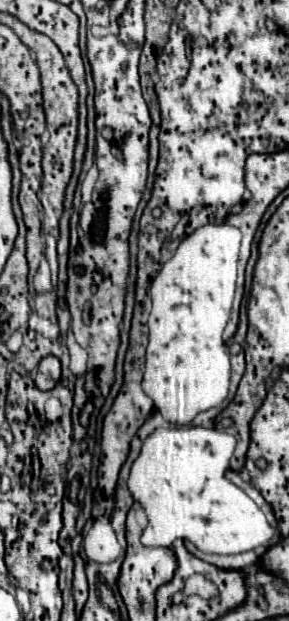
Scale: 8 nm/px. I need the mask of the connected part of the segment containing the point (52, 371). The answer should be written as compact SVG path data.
M54 355L44 357L40 361L36 377L34 377L36 387L42 389L42 391L48 391L48 389L52 389L58 383L58 379L60 379L60 361Z

